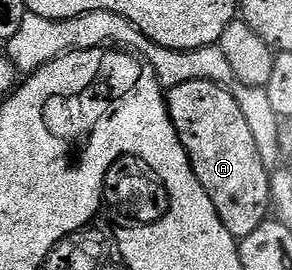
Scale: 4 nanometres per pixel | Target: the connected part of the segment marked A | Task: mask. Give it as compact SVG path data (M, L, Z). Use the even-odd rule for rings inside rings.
M193 81L169 90L166 106L188 151L192 169L204 191L208 191L224 227L228 227L235 239L252 235L272 213L271 170L264 159L260 159L252 127L248 127L248 119L244 119L238 100L222 85Z

